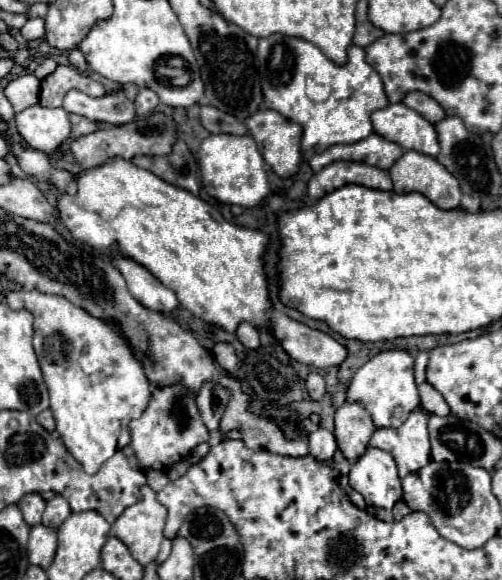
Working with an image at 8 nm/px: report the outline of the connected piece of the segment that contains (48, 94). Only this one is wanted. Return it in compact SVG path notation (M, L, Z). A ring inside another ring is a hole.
M58 66L54 74L50 74L42 80L40 104L52 106L52 108L62 106L62 98L70 88L86 92L88 96L104 96L102 84L94 82L90 76L84 76L74 66Z

